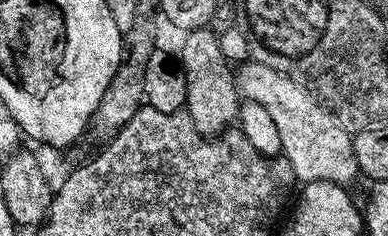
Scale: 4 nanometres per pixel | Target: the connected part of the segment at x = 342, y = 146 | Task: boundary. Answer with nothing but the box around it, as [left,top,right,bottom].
[237,61,360,185]

